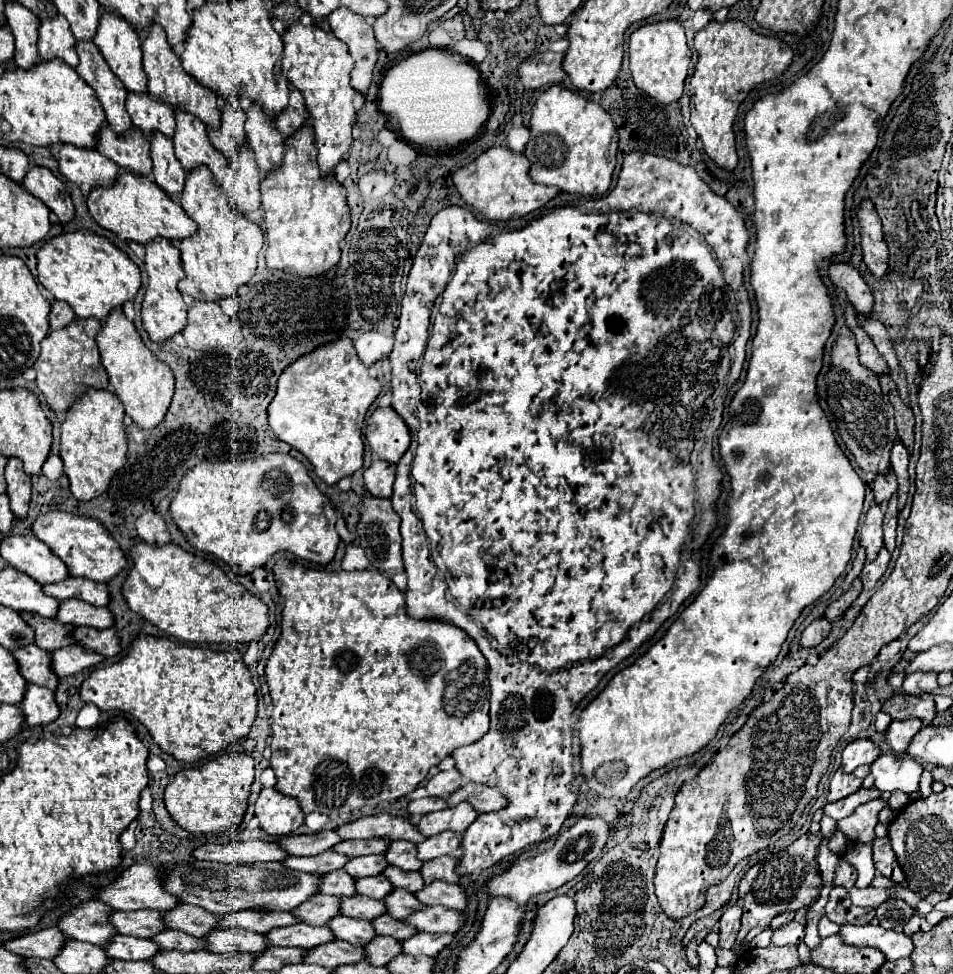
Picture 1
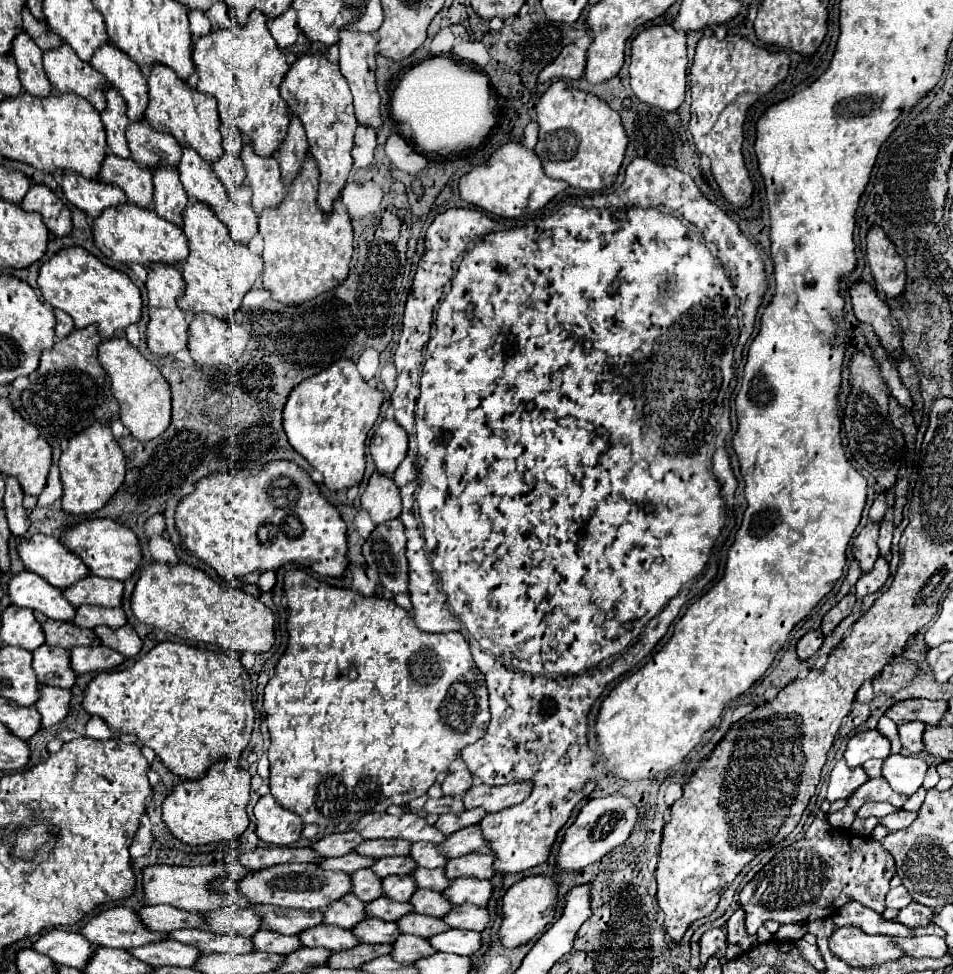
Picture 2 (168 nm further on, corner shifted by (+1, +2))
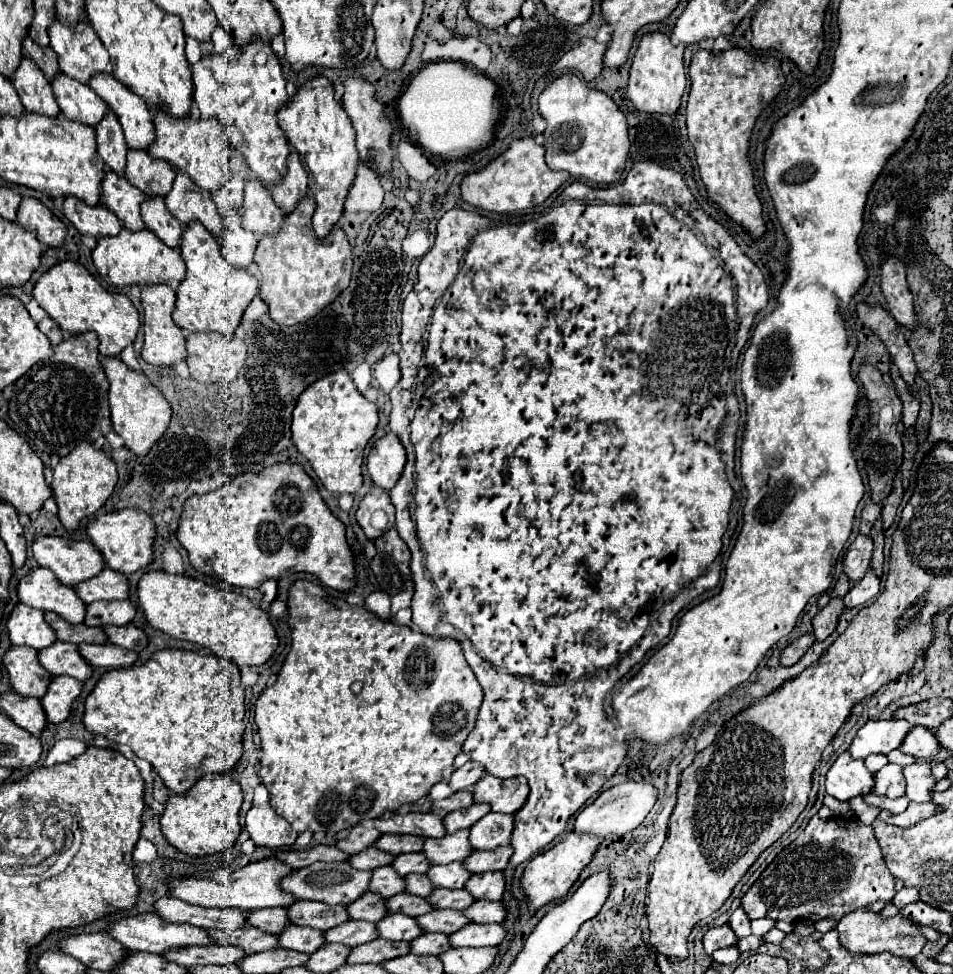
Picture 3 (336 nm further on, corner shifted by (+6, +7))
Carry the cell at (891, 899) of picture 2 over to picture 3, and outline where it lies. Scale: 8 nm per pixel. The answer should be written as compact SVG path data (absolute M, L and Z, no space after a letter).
M903 887L903 889L897 891L897 895L893 897L893 905L895 905L897 909L901 909L901 907L905 907L907 903L917 901L917 899L919 899L919 893L917 893L915 887Z

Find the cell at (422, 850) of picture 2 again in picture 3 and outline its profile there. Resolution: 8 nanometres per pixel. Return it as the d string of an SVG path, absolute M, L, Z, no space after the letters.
M461 829L453 835L445 835L441 839L425 839L423 855L433 865L443 865L451 861L463 861L467 855L471 855L471 847L467 841L467 829Z

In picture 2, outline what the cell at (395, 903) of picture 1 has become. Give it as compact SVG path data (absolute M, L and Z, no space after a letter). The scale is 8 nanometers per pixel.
M424 888L416 890L410 902L414 904L414 910L418 914L428 914L428 916L438 916L438 918L444 918L454 908L450 900L444 900L442 894L434 890L424 890Z

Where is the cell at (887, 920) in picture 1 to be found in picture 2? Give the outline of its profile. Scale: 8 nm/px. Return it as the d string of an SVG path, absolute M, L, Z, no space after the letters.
M912 902L910 906L906 906L906 908L900 910L898 922L904 924L904 926L908 926L908 928L918 928L918 926L930 924L934 914L936 914L936 912L934 912L932 908L926 908L926 906L918 904L918 902Z

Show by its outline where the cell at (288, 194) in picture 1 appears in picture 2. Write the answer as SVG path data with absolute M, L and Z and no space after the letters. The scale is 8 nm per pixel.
M306 156L302 172L294 180L294 184L290 184L288 194L282 200L280 208L266 210L260 216L260 234L264 238L262 282L264 282L264 288L272 292L272 300L276 300L280 304L288 304L288 306L306 304L308 300L340 286L348 278L348 272L350 272L350 258L354 252L354 248L352 248L352 224L350 224L348 212L342 204L342 198L338 198L334 202L332 214L324 214L322 208L318 208L318 204L316 204L316 196L318 196L318 168L316 168L314 158Z

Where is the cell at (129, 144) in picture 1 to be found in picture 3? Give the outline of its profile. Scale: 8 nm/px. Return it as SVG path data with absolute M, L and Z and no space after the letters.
M107 171L105 179L101 183L101 191L103 191L101 193L103 203L111 211L115 211L121 225L125 225L133 231L145 227L141 213L139 213L139 205L145 199L145 195L141 195L141 191L137 191L137 187L133 187L133 183L125 181L125 177L117 175L115 171Z

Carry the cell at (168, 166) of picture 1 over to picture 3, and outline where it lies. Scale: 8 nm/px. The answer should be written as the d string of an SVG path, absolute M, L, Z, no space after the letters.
M147 197L141 203L141 215L145 225L169 247L179 247L183 225L169 213L165 205L165 197Z

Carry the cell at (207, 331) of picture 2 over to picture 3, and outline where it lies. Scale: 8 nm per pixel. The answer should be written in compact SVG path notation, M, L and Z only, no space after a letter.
M215 331L187 333L187 365L191 377L207 381L233 381L243 367L247 347L239 337L225 337Z

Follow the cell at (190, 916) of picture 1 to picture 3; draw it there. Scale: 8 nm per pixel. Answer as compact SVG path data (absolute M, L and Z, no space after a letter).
M273 907L273 909L257 909L247 913L247 925L249 927L257 927L265 933L273 933L277 935L283 927L289 925L289 919L285 915L285 909L281 907Z

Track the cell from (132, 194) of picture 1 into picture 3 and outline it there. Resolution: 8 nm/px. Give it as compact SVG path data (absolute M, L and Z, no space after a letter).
M123 227L115 237L99 237L97 247L93 249L93 263L99 275L111 285L147 285L147 283L179 283L185 277L185 261L179 249L167 247L153 231L129 231Z

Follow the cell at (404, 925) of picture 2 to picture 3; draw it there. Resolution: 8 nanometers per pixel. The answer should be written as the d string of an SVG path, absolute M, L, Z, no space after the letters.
M433 909L433 911L425 913L425 915L419 915L417 923L419 923L419 927L423 931L449 935L449 933L459 931L463 925L467 925L469 919L461 911L453 911L453 909L439 911L439 909Z

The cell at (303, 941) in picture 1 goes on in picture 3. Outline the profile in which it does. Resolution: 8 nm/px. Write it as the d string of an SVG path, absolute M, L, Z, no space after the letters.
M345 921L325 931L325 943L343 943L347 947L357 947L373 939L377 939L375 923L365 921Z

